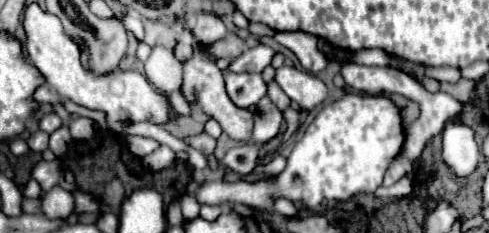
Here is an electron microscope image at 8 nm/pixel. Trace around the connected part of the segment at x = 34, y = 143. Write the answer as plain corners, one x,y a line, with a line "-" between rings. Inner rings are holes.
36,131
34,135
30,135
30,139
28,139
28,147
30,147
32,151
36,151
36,153
42,153
42,151
48,147
48,133
44,133
44,131

